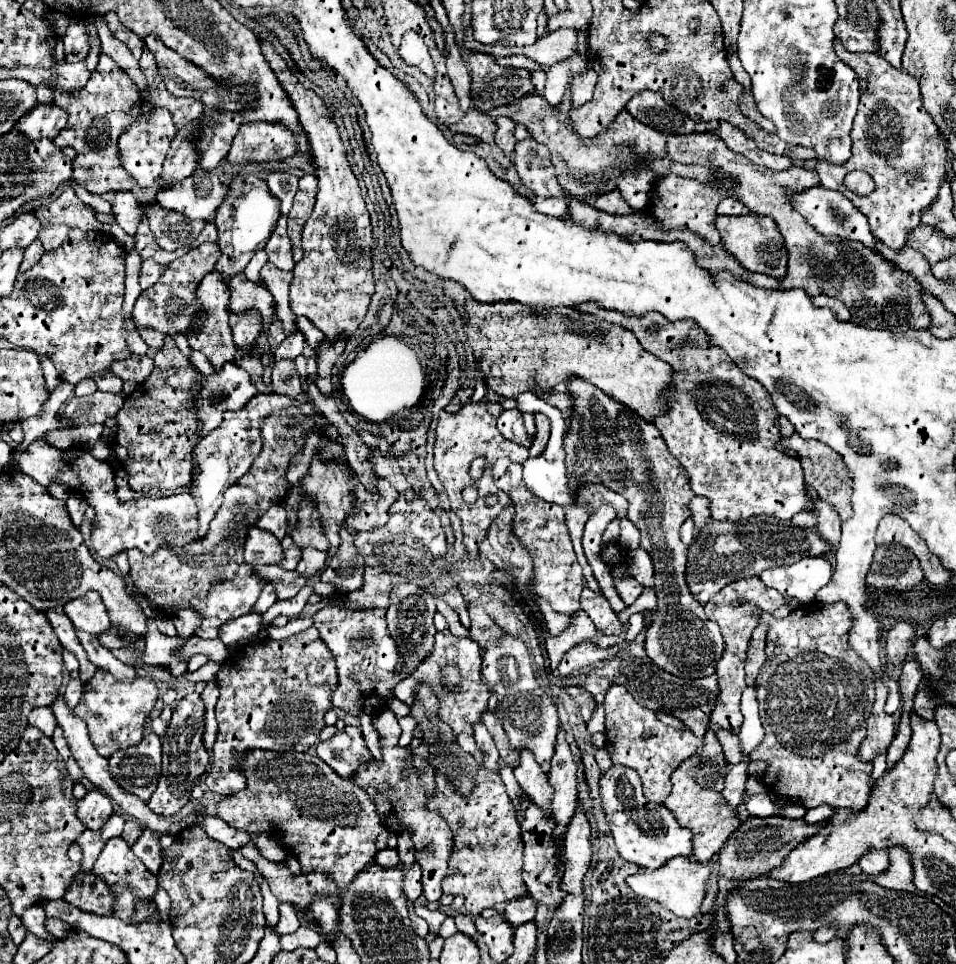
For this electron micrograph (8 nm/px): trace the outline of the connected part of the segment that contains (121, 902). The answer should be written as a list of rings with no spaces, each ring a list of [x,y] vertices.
[[[114,837],[110,839],[104,851],[98,856],[98,861],[94,863],[94,875],[102,877],[106,881],[106,885],[110,887],[110,891],[114,891],[116,895],[116,911],[114,917],[120,917],[122,921],[130,921],[134,915],[134,901],[138,899],[152,899],[156,893],[156,877],[142,865],[142,861],[138,861],[138,857],[134,857],[134,853],[130,851],[130,847],[126,845],[124,839]]]

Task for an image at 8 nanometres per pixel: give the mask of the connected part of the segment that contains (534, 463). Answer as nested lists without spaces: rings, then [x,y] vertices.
[[[522,393],[516,401],[518,401],[518,409],[520,409],[522,413],[544,413],[544,415],[550,417],[551,422],[551,434],[546,451],[544,451],[540,457],[528,459],[528,461],[524,463],[524,483],[526,483],[526,487],[528,487],[534,495],[542,497],[544,501],[552,501],[552,503],[558,503],[558,505],[562,505],[562,507],[572,507],[572,505],[576,505],[576,493],[570,491],[570,485],[568,485],[568,481],[566,481],[566,465],[564,465],[564,457],[566,457],[566,455],[564,455],[564,449],[562,449],[562,437],[564,437],[566,429],[564,429],[562,413],[560,413],[556,407],[548,405],[546,401],[542,401],[540,397],[536,397],[536,393]]]

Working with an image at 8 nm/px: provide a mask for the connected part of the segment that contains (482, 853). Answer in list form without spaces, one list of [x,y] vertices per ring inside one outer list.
[[[456,735],[456,743],[462,751],[478,761],[478,775],[470,795],[460,795],[452,783],[436,775],[436,787],[428,797],[428,809],[438,813],[452,831],[454,849],[450,855],[450,869],[458,869],[458,875],[446,877],[442,887],[444,893],[464,895],[466,911],[470,915],[480,915],[484,909],[494,907],[498,901],[512,901],[526,893],[522,881],[522,851],[524,843],[520,839],[520,825],[514,815],[512,801],[506,787],[496,771],[484,767],[484,753],[478,749],[472,735]]]

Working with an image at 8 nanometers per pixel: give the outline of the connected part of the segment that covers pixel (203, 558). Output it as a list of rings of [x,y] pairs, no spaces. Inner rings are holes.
[[[232,485],[224,493],[224,503],[218,509],[214,521],[210,523],[208,537],[202,541],[192,541],[186,547],[158,549],[156,555],[146,557],[138,549],[130,549],[130,575],[134,587],[150,597],[160,609],[180,611],[190,607],[192,597],[206,597],[212,583],[236,575],[236,569],[244,563],[244,541],[246,529],[254,527],[258,521],[258,493],[252,489],[242,489]]]

